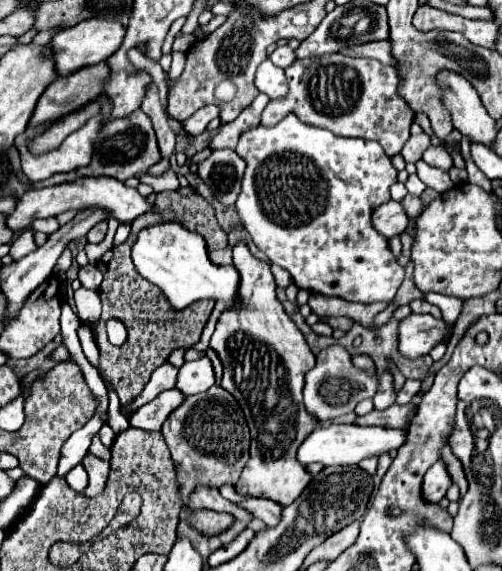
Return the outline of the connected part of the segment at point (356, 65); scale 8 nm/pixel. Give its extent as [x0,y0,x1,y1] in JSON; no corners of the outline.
[260,53,414,157]

